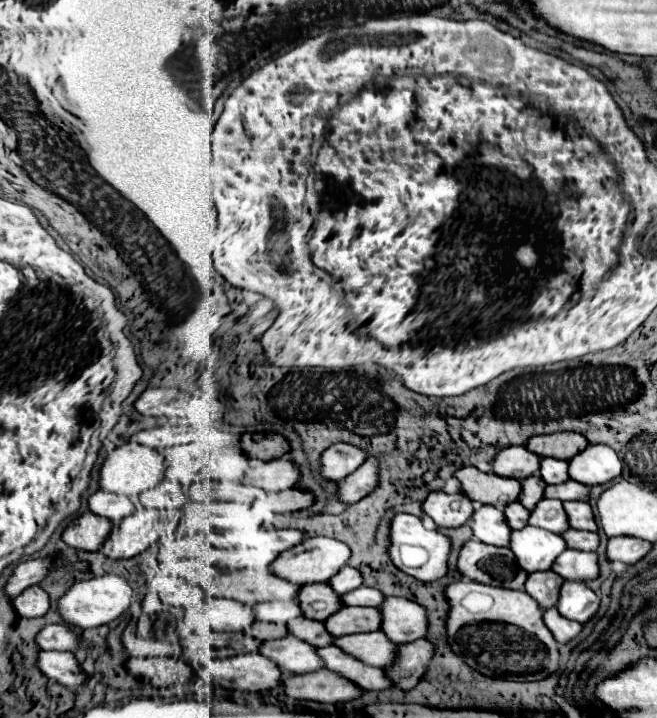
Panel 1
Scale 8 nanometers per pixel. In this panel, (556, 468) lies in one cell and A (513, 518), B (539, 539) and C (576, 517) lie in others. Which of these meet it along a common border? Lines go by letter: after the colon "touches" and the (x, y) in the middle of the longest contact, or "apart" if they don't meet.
A: apart
B: apart
C: apart

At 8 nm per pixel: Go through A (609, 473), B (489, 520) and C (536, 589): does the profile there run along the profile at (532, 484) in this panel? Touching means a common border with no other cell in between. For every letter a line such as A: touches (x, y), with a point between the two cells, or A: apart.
A: apart
B: apart
C: apart

